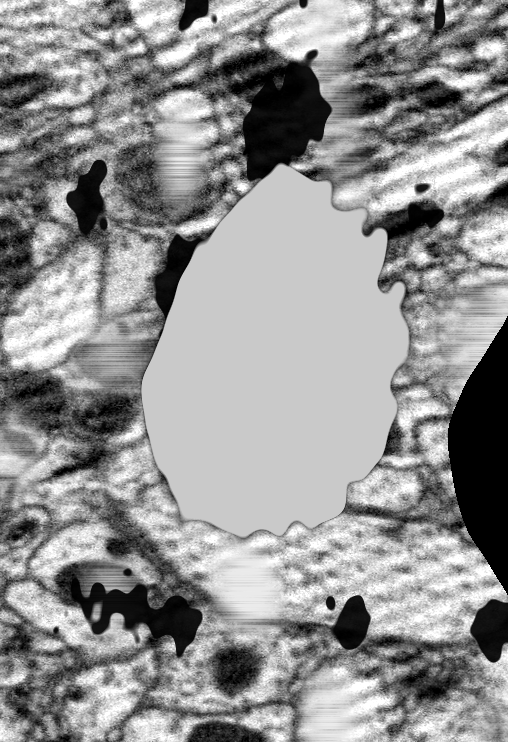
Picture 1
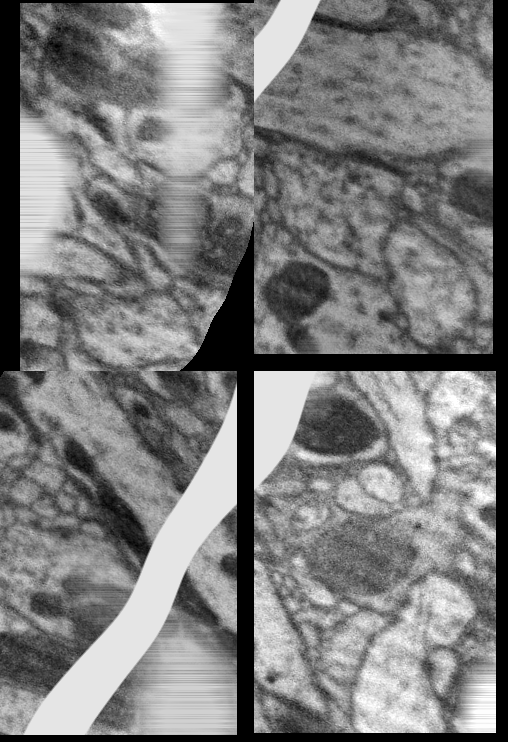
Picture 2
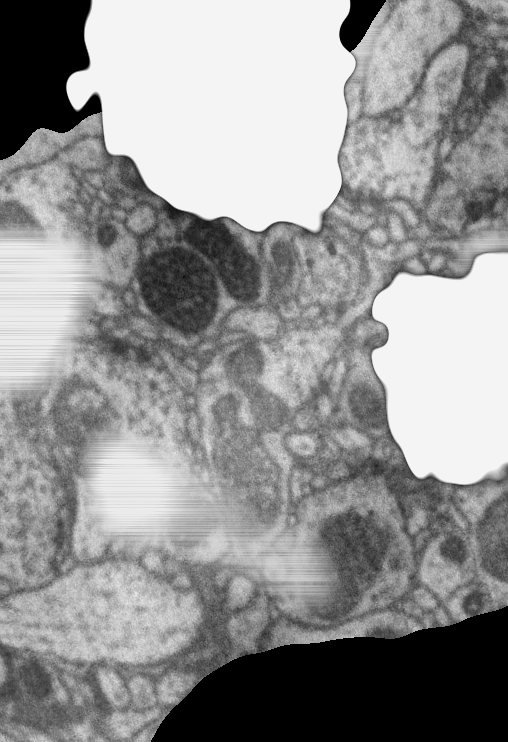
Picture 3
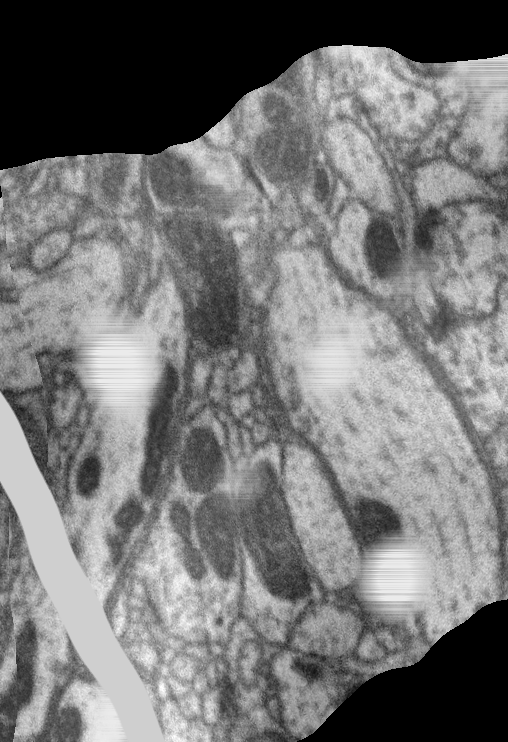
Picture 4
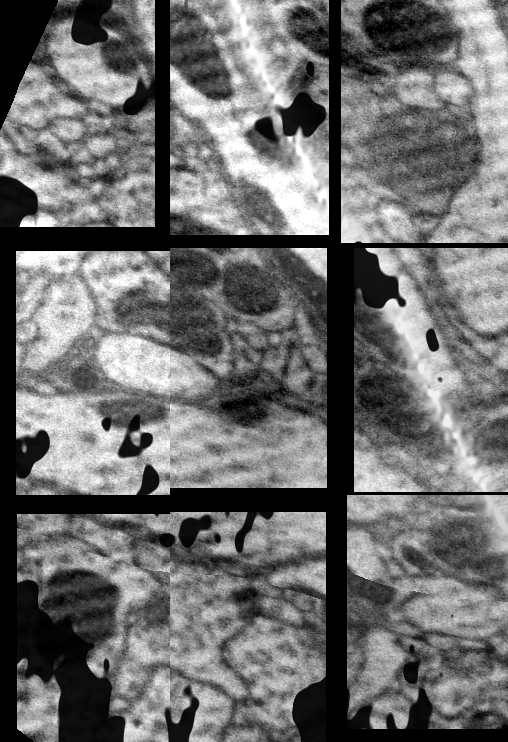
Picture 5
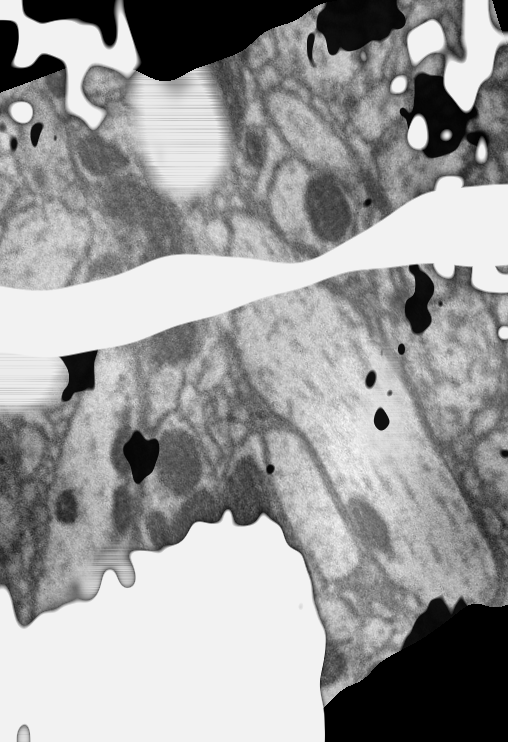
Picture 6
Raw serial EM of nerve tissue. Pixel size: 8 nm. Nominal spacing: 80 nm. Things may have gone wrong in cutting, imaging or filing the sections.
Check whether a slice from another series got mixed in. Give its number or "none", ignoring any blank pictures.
3

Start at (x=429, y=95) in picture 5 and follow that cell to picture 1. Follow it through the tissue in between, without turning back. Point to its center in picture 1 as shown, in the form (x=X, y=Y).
(x=202, y=136)

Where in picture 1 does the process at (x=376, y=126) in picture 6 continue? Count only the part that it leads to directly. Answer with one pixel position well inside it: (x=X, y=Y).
(x=11, y=675)

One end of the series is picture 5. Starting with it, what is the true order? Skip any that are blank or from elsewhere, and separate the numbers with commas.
5, 4, 6, 2, 1

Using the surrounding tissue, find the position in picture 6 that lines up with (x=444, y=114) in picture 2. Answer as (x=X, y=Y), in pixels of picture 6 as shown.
(x=304, y=322)

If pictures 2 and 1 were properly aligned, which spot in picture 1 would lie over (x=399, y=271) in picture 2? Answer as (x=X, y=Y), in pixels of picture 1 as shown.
(x=140, y=691)

